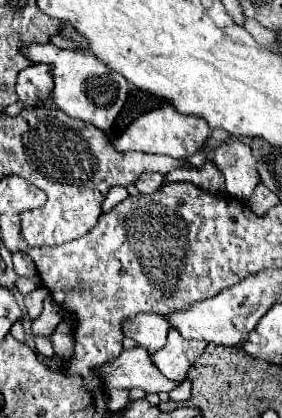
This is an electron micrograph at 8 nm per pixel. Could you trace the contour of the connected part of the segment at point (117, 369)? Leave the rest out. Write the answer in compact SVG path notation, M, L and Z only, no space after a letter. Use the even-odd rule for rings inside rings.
M131 348L123 350L113 362L107 362L99 366L97 376L103 380L105 388L121 388L121 390L131 390L131 388L141 388L147 394L149 392L171 392L177 382L167 380L161 376L161 372L153 366L149 352L145 348Z

